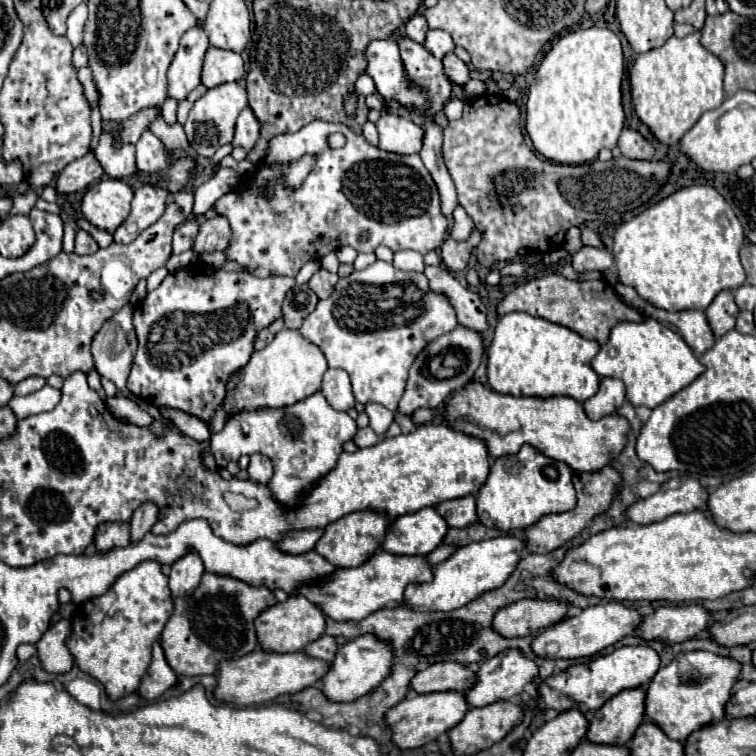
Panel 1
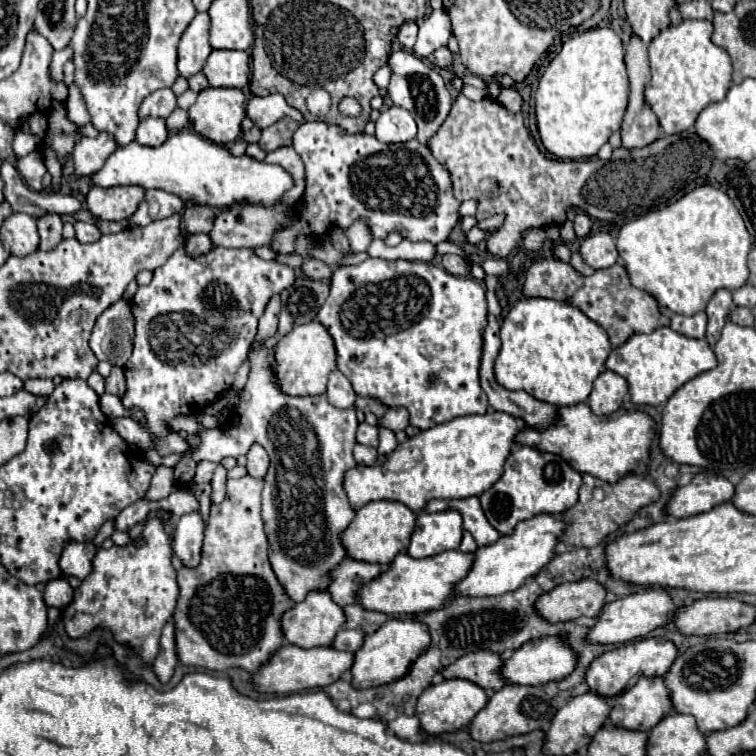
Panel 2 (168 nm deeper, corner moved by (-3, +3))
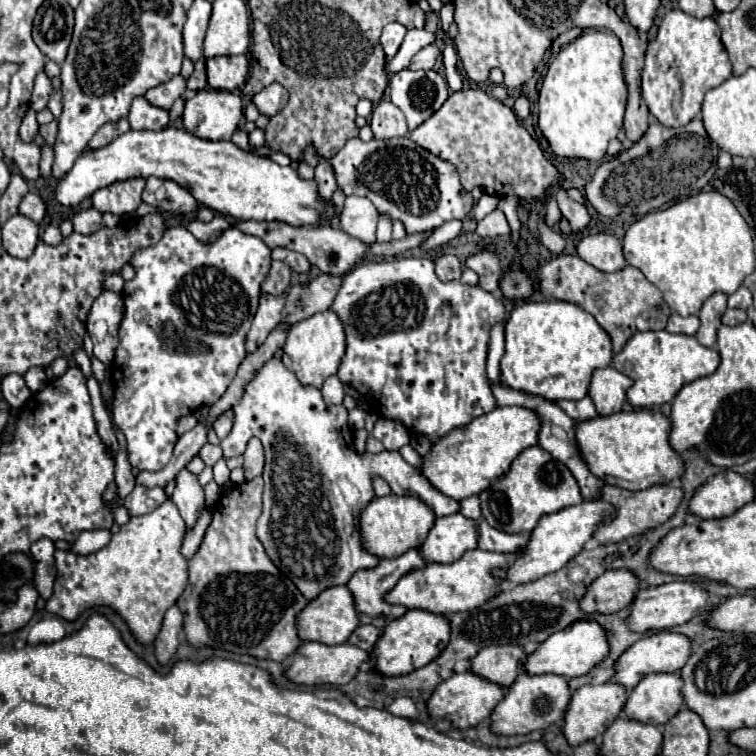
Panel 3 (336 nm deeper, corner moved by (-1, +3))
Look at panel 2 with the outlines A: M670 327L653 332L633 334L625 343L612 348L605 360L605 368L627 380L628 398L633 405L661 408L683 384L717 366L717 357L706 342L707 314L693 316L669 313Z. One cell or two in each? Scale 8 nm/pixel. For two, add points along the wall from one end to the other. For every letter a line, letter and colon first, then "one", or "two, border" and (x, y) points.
A: two, border (669, 327), (689, 337), (705, 339)

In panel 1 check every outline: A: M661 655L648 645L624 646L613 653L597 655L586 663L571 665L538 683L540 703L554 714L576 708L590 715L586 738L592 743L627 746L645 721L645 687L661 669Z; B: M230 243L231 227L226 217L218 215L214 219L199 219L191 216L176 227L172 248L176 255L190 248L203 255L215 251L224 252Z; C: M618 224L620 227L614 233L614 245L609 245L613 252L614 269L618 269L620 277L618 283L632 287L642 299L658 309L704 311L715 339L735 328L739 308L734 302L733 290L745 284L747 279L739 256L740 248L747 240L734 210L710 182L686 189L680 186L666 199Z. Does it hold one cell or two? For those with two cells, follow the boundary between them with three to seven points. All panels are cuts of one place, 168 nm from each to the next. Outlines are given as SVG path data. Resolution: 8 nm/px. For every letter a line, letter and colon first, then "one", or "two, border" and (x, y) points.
A: two, border (644, 687), (636, 686), (620, 690), (597, 710), (589, 714)
B: two, border (202, 219), (193, 240), (193, 247)
C: two, border (732, 290), (722, 290), (707, 305), (704, 311)

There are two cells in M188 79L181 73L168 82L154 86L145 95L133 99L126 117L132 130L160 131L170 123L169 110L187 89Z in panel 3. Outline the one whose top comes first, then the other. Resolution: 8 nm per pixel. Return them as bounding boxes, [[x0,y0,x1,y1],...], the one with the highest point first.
[[145,73,188,111],[126,95,170,131]]

